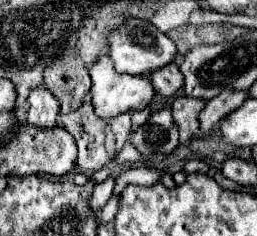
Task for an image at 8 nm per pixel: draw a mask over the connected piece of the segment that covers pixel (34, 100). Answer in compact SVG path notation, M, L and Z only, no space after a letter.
M45 84L33 88L29 92L27 102L29 102L27 120L31 124L41 126L41 128L53 128L57 124L59 102L57 102L57 98L51 94L51 90Z

